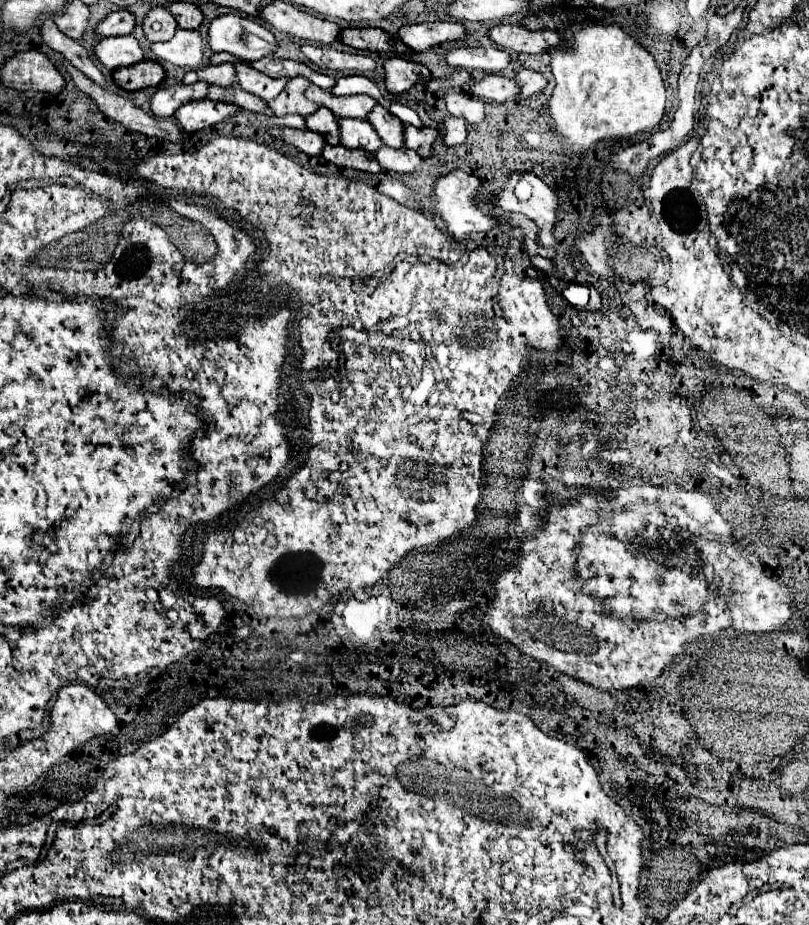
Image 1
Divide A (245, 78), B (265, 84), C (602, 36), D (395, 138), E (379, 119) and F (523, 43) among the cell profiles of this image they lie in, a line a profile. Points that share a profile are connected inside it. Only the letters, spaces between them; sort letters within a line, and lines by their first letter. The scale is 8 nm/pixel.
A B
C
D E
F

